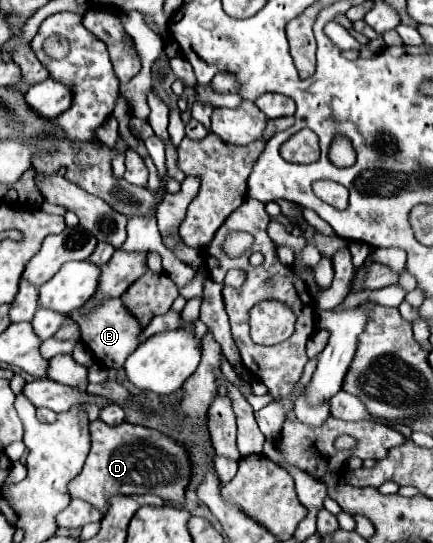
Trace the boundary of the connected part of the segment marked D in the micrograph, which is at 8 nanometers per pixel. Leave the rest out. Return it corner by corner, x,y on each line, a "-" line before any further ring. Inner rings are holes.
95,420
89,428
91,452
81,474
77,474
69,484
69,494
73,498
81,498
101,512
107,510
107,498
113,494
157,494
163,500
183,502
185,486
189,482
189,460
185,450
175,440
153,428
127,422
119,426
109,426
103,420

